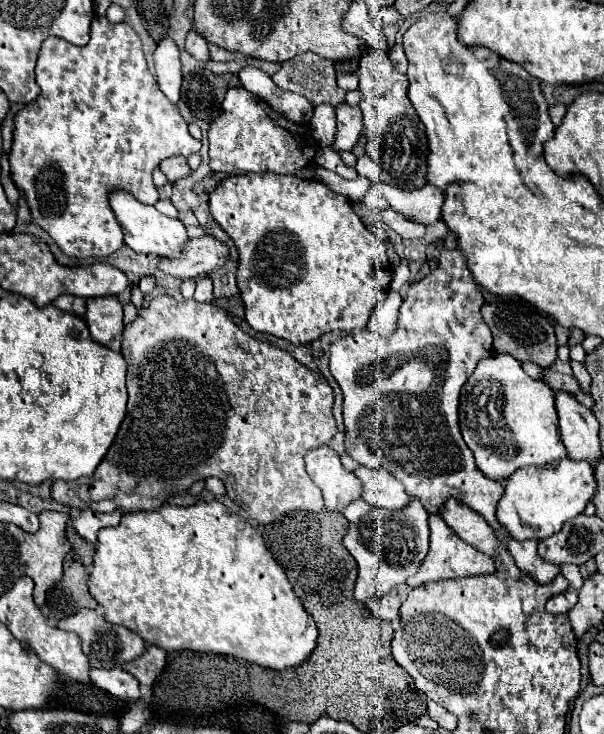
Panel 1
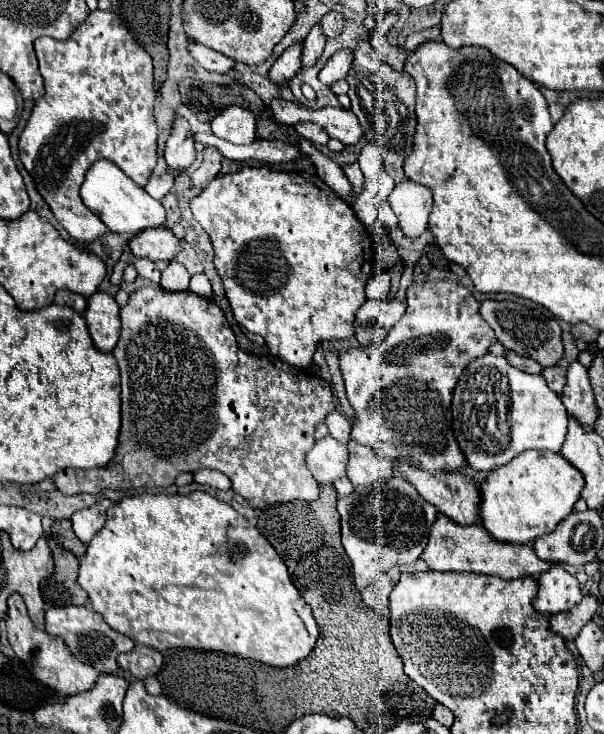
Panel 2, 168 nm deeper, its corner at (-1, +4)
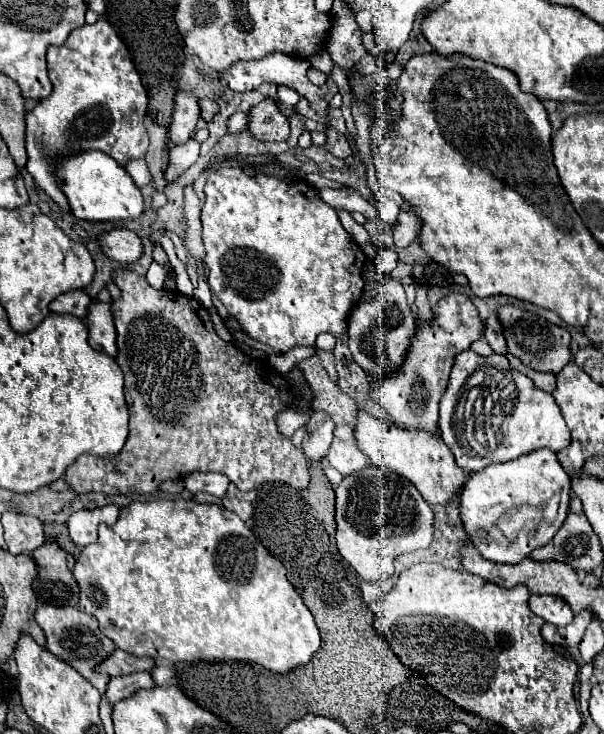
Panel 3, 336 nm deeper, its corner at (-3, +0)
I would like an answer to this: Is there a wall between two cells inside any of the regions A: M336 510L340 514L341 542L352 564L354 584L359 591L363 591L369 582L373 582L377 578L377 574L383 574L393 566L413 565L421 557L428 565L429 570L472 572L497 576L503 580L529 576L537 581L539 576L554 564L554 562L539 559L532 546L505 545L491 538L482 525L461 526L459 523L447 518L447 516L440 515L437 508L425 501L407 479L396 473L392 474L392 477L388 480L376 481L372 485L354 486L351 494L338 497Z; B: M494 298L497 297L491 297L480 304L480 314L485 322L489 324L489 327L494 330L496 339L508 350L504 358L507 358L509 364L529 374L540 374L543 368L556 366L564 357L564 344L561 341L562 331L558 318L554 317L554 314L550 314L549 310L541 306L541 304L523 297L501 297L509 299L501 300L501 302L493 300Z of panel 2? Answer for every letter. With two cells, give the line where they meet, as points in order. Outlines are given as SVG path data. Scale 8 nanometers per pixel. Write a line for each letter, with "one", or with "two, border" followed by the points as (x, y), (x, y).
A: two, border (439, 514), (430, 527), (427, 543), (421, 553), (422, 556)
B: two, border (508, 351), (510, 349), (522, 356), (529, 357), (543, 367)

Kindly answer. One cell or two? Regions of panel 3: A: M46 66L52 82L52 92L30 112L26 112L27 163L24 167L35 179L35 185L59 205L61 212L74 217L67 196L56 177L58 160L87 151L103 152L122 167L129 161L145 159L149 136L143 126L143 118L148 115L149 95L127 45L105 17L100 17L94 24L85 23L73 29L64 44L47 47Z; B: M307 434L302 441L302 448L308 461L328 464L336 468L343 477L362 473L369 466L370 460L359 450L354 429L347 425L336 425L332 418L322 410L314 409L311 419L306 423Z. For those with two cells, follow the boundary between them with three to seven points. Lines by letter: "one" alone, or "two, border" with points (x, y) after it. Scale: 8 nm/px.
A: one
B: two, border (336, 425), (333, 430), (334, 438), (332, 444), (325, 456), (325, 463)

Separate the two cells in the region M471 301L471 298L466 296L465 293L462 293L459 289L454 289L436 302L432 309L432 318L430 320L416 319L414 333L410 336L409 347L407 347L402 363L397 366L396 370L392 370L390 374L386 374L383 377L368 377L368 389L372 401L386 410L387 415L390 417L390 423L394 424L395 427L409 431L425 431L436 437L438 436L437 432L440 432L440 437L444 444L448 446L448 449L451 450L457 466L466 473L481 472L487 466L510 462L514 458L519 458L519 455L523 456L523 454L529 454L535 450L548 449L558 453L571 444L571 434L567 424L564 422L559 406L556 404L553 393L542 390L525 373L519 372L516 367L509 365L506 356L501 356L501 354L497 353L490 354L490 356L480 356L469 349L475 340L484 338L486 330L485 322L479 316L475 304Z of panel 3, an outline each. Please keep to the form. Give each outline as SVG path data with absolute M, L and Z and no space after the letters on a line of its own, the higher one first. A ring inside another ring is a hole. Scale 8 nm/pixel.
M454 289L442 296L432 309L432 318L416 319L414 333L402 363L383 377L368 377L372 401L386 410L390 423L409 431L425 431L435 435L439 431L439 406L447 385L453 363L459 352L469 350L475 340L485 336L485 322L471 298Z
M473 350L459 352L451 370L449 385L439 406L439 431L457 466L466 473L481 472L487 466L510 462L519 455L548 449L555 453L571 444L571 434L553 393L539 388L525 373L509 365L506 356L480 356Z

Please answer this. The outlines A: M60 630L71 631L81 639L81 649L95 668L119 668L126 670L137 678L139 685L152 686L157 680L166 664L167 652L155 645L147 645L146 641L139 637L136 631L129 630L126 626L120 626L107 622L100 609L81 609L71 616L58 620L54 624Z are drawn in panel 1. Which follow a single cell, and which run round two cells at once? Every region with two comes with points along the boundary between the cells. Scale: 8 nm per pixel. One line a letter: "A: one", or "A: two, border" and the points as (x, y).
A: two, border (147, 645), (144, 651), (137, 657), (120, 666)

